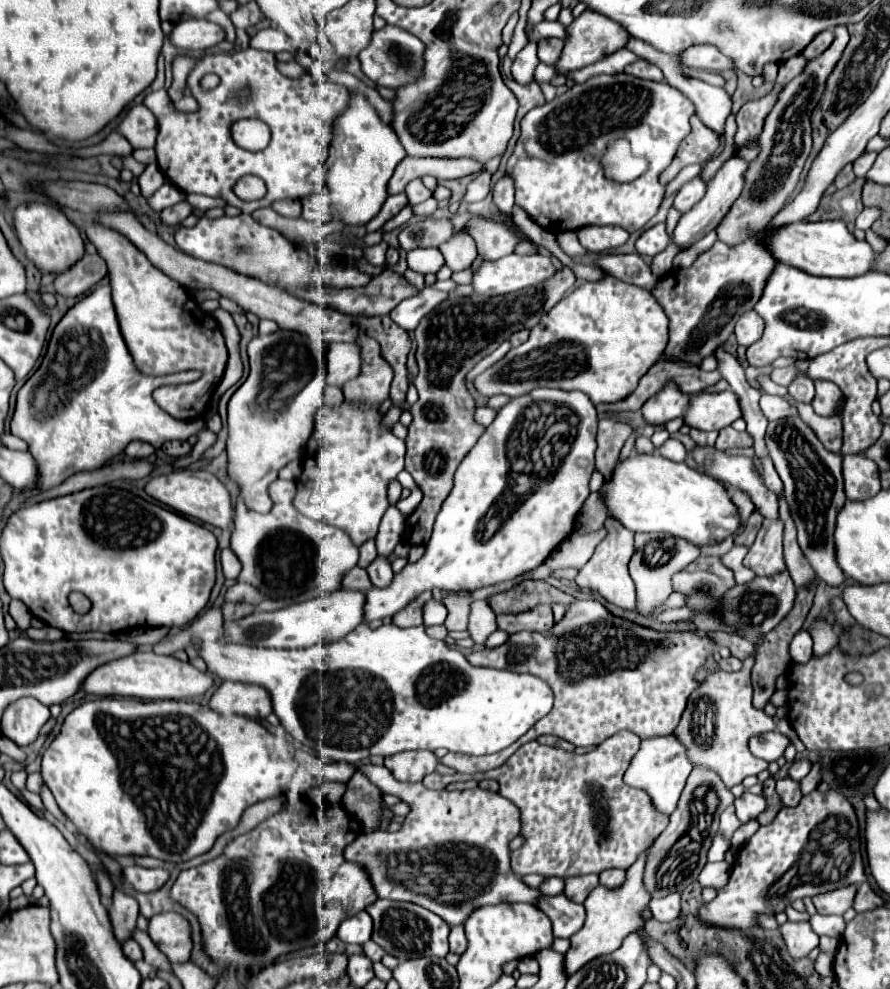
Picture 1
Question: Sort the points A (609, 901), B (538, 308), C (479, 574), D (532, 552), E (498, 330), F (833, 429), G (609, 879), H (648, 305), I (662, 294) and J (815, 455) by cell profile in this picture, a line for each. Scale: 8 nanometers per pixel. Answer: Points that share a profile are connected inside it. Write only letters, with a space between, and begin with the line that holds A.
A
B E
C D
F
G
H
I
J

